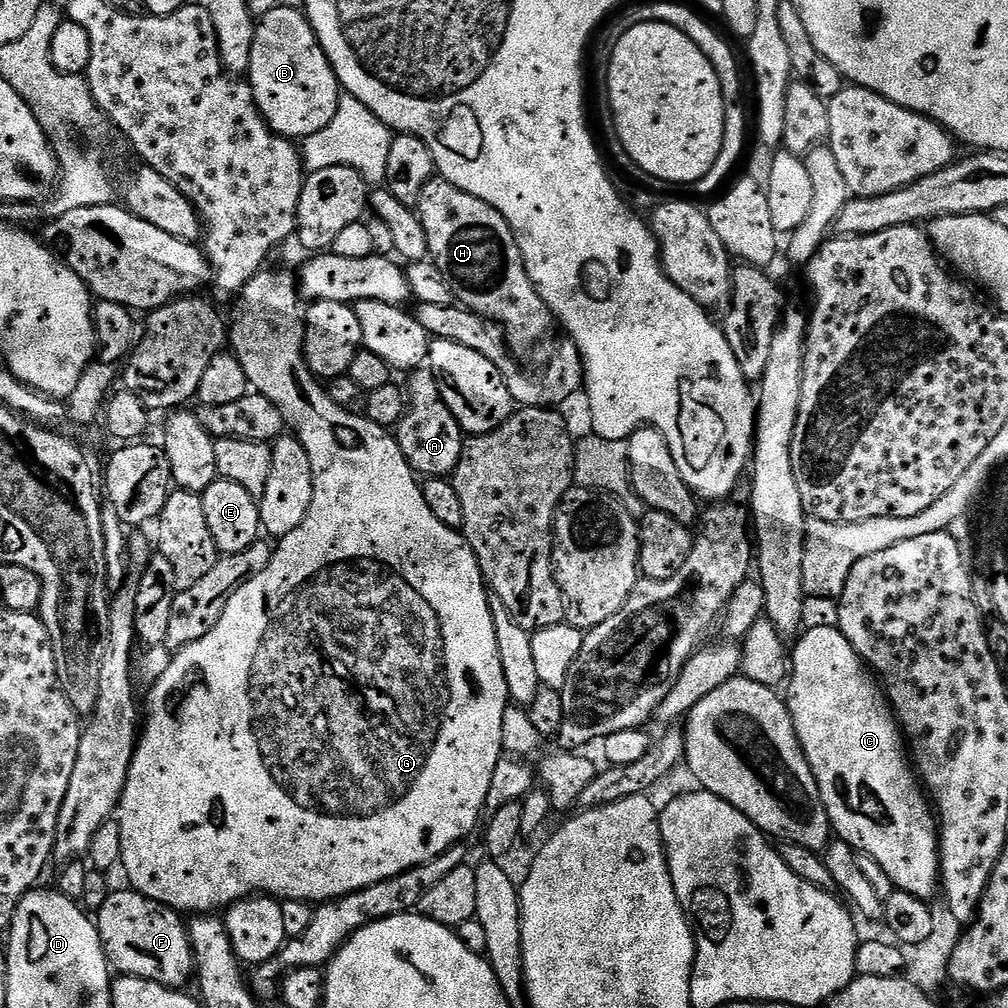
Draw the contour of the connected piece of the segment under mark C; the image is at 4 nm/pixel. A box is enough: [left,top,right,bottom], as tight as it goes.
[786,624,941,901]

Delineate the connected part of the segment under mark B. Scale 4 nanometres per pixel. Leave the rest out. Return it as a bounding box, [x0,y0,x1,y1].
[246,7,342,142]

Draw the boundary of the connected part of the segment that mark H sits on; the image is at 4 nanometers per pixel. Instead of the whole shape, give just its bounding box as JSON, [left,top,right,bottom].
[418,178,554,358]

